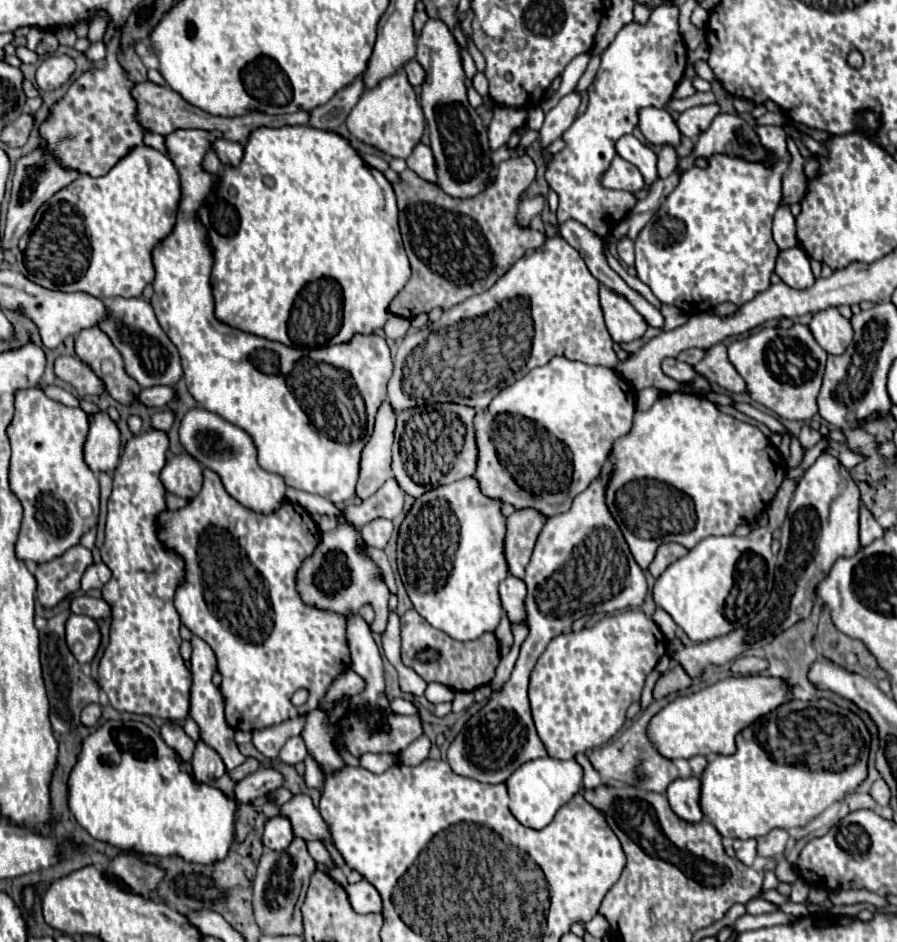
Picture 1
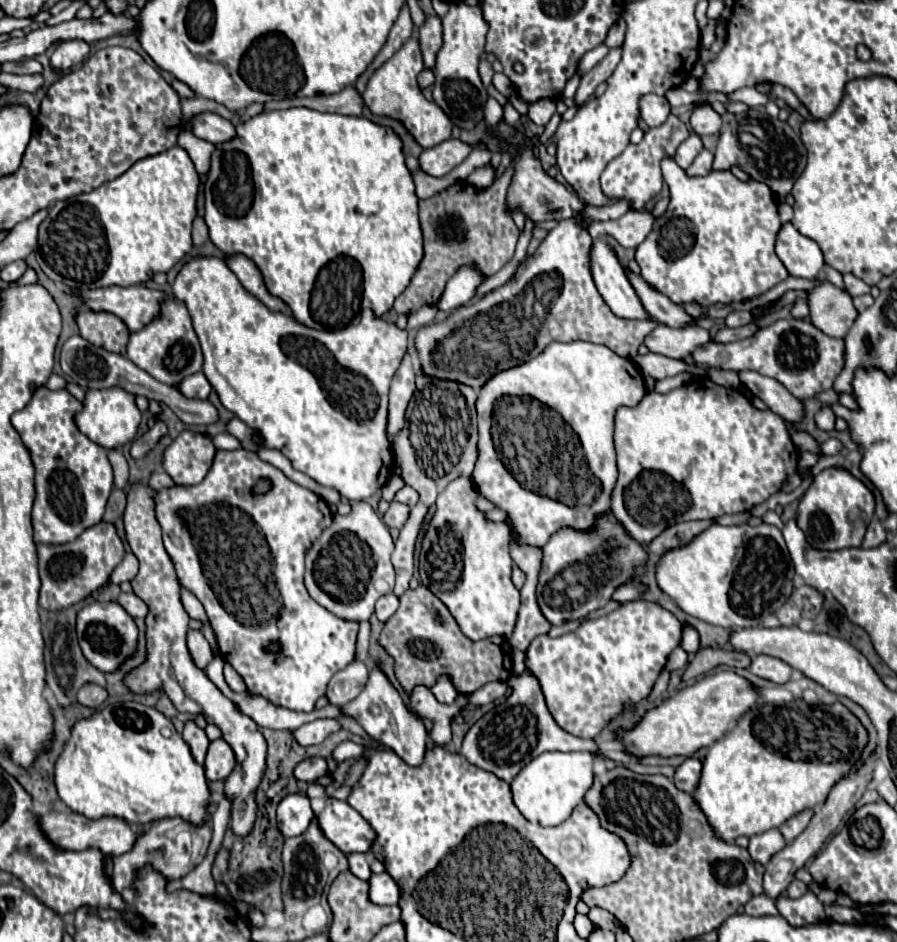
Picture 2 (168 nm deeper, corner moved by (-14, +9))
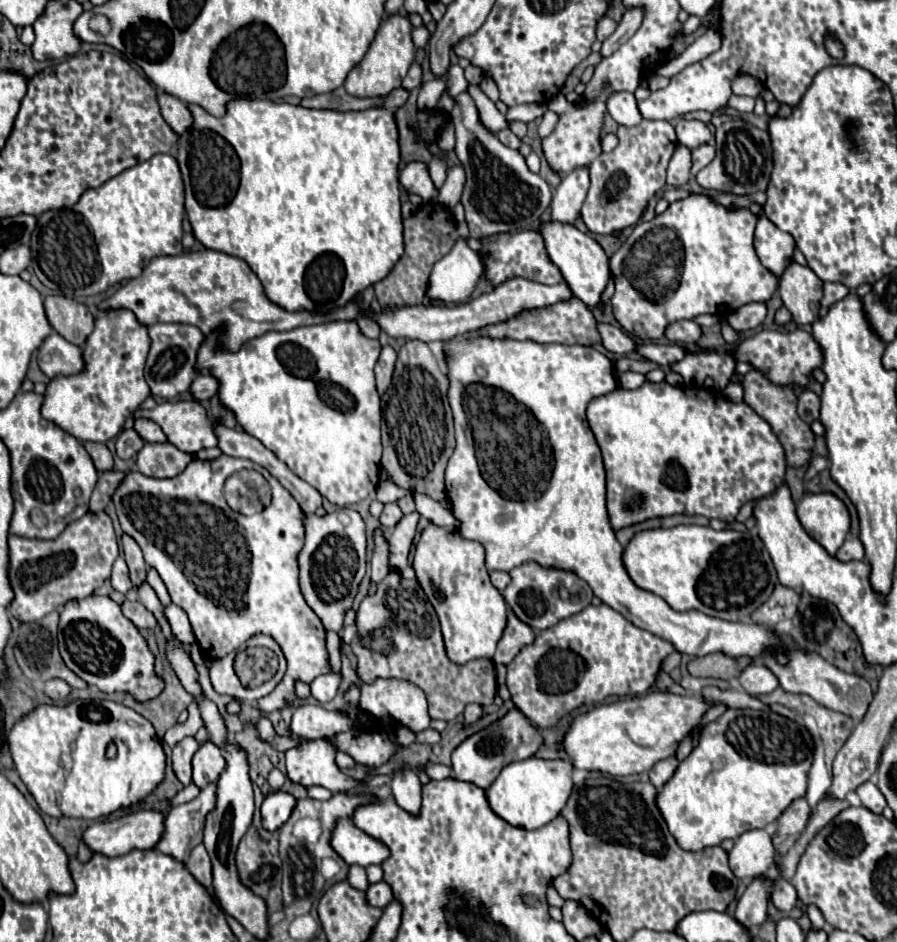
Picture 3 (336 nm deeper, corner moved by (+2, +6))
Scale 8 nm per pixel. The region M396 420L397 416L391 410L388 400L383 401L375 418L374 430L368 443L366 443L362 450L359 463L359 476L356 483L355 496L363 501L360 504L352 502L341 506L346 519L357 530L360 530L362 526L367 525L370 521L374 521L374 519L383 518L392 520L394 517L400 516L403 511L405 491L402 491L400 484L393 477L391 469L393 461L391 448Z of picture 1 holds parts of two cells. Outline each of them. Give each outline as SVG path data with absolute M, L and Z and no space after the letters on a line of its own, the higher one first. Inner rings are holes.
M388 400L383 401L375 418L372 435L362 450L355 488L357 498L367 499L393 476L391 448L396 420L397 416L391 410Z
M392 476L378 488L378 491L360 504L357 502L343 504L341 509L351 526L360 530L374 519L392 520L400 516L404 507L404 496L405 491L402 491L400 484Z

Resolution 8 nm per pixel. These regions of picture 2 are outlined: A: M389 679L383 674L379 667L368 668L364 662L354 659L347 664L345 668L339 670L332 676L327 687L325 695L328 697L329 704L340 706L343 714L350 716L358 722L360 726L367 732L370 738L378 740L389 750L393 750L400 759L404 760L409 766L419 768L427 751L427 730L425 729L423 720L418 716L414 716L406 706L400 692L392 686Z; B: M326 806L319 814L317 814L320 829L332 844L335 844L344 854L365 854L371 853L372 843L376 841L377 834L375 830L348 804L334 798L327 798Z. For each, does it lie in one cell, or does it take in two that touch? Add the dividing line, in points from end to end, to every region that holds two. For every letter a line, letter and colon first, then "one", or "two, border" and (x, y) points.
A: two, border (370, 668), (363, 687), (352, 699), (340, 706)
B: one

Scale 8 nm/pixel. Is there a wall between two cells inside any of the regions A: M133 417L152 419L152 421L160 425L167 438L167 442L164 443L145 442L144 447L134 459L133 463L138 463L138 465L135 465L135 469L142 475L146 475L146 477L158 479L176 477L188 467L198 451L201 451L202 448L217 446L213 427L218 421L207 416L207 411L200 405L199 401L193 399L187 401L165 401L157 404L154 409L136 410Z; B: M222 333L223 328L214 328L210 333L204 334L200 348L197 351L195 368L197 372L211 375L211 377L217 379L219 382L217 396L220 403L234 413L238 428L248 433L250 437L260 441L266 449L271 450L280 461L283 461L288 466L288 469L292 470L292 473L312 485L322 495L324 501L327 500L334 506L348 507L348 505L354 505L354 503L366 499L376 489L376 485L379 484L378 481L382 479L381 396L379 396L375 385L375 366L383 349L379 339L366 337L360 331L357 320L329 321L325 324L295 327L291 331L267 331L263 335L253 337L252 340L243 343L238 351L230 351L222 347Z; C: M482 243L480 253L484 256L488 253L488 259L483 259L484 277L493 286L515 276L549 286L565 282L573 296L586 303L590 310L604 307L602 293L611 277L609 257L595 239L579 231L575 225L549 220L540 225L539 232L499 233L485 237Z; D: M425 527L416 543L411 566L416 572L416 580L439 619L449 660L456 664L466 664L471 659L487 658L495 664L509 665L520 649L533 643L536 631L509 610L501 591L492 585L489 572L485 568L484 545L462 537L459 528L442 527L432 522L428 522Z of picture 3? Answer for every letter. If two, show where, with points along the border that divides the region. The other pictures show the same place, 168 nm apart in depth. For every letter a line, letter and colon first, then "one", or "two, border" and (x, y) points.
A: two, border (167, 442), (171, 442), (176, 447), (189, 452), (193, 456)
B: one
C: two, border (539, 232), (544, 242), (547, 257), (559, 270), (563, 281)
D: two, border (508, 609), (506, 611), (506, 623), (493, 652), (493, 659)

